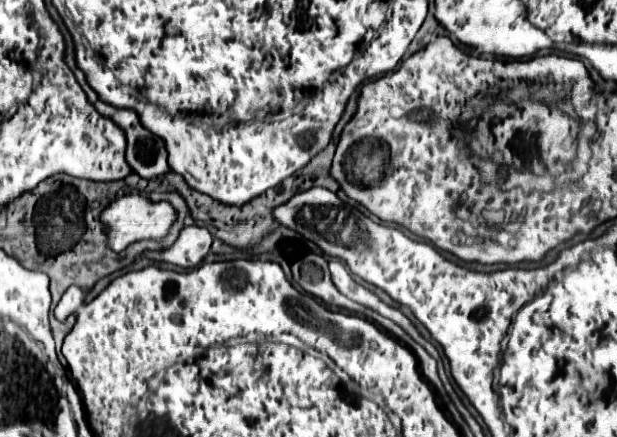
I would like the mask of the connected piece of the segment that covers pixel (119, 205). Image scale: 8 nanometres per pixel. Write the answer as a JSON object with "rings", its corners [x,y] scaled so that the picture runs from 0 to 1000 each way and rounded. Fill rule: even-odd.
{"rings":[[[214,439],[214,444],[201,444],[201,449],[182,458],[182,467],[175,476],[169,476],[169,485],[162,490],[162,503],[172,522],[175,568],[182,568],[185,577],[198,577],[214,554],[266,549],[276,535],[276,522],[279,522],[282,503],[288,503],[288,485],[269,458],[266,462],[250,462],[233,439]]]}

